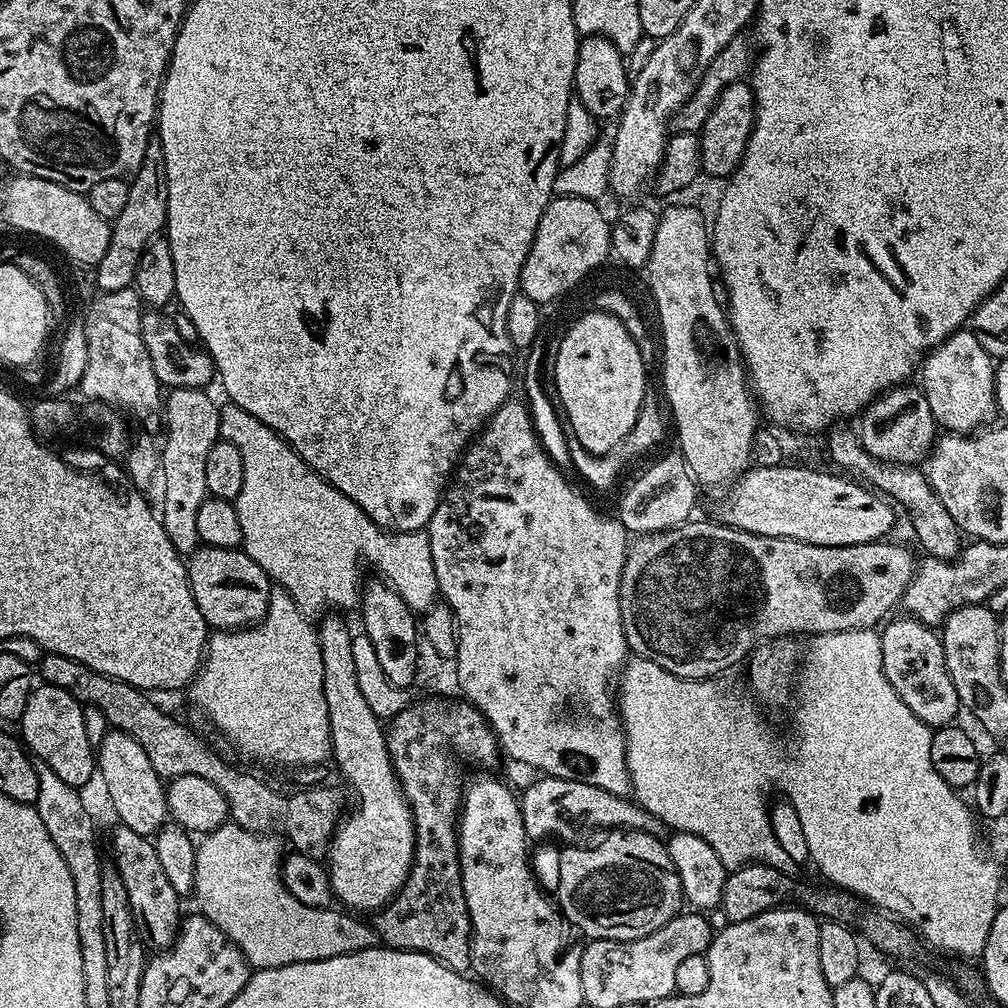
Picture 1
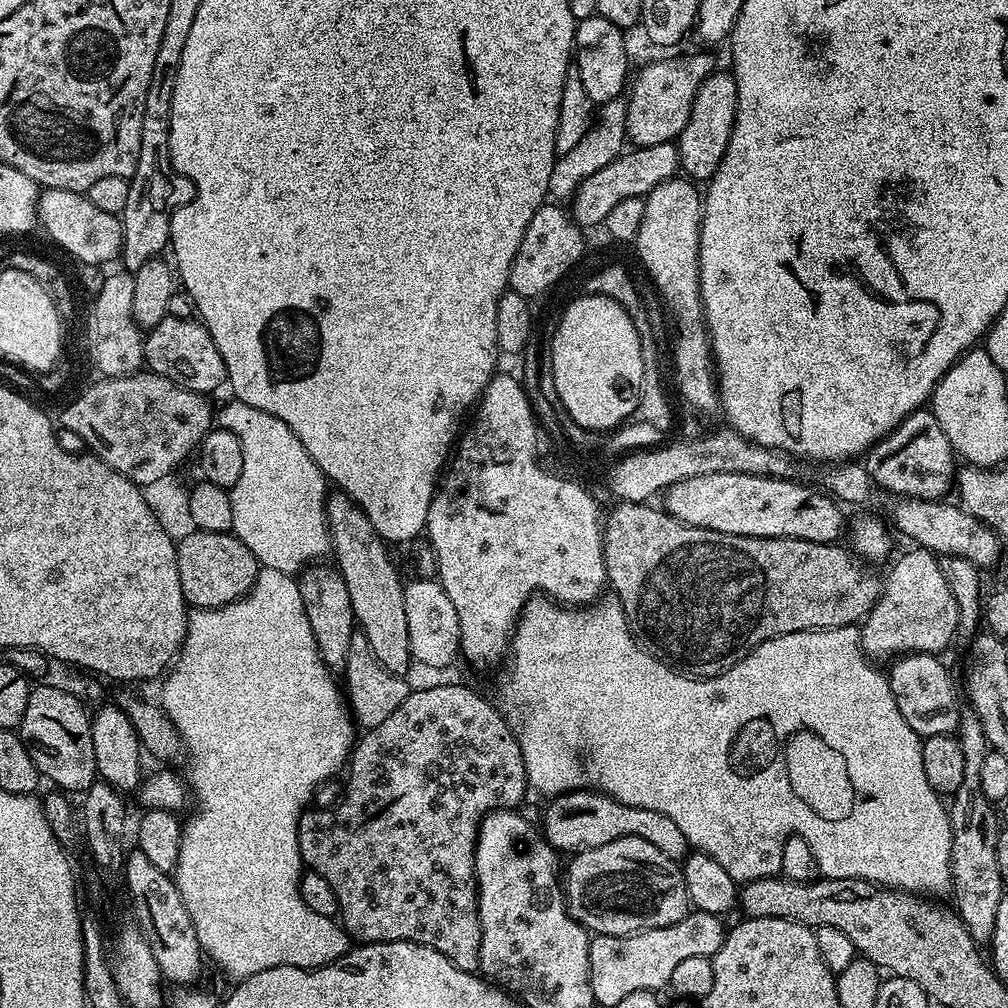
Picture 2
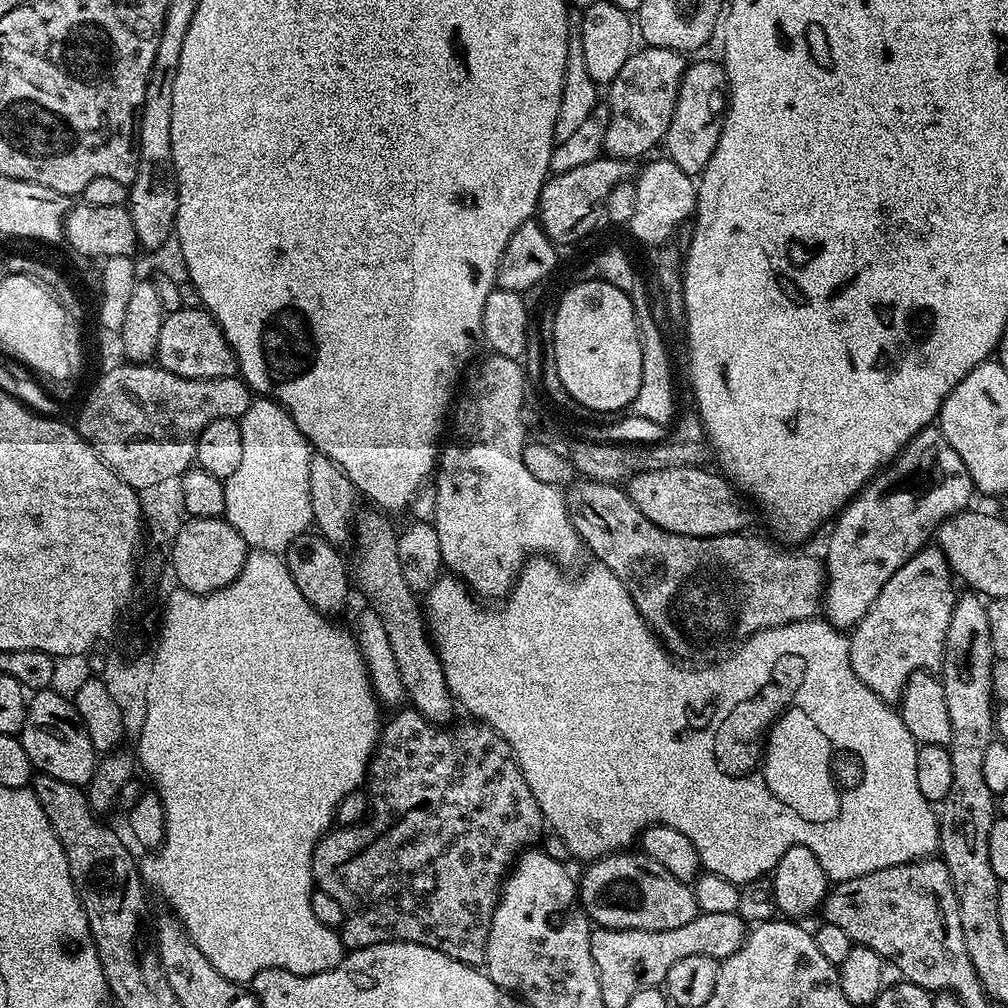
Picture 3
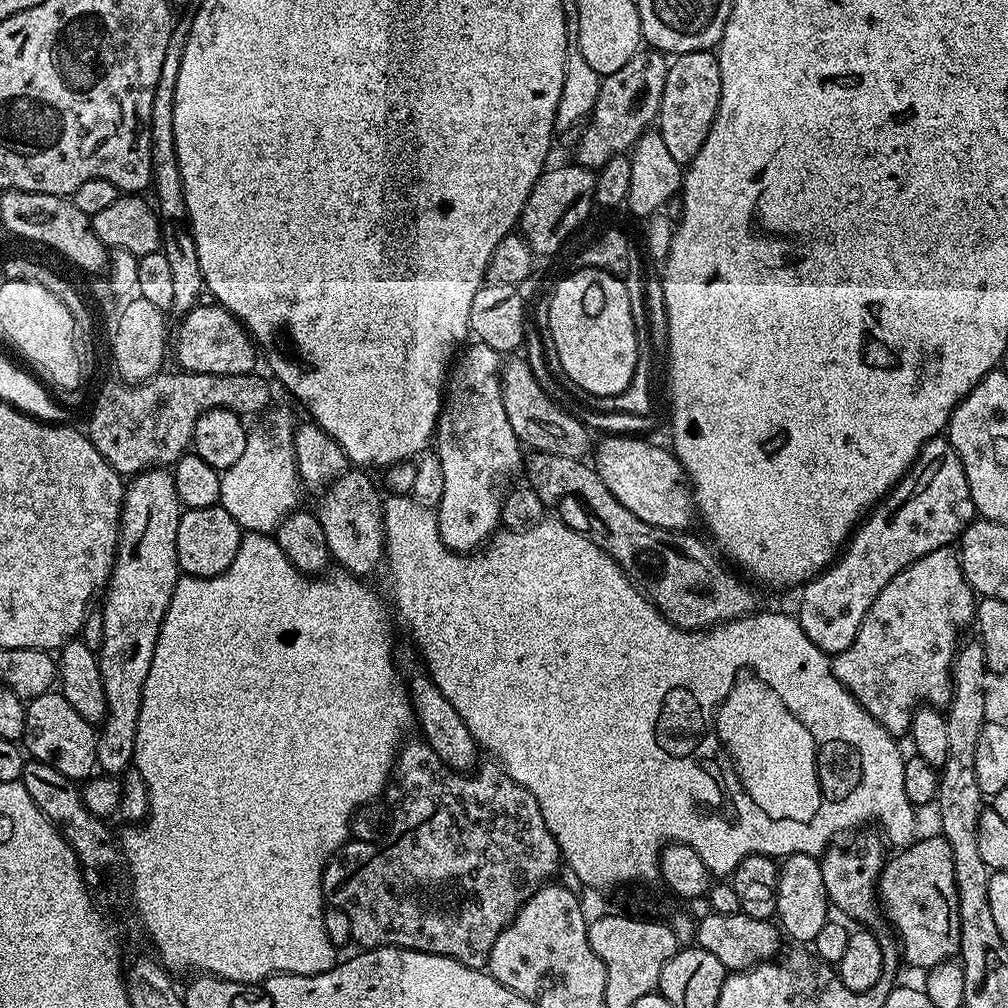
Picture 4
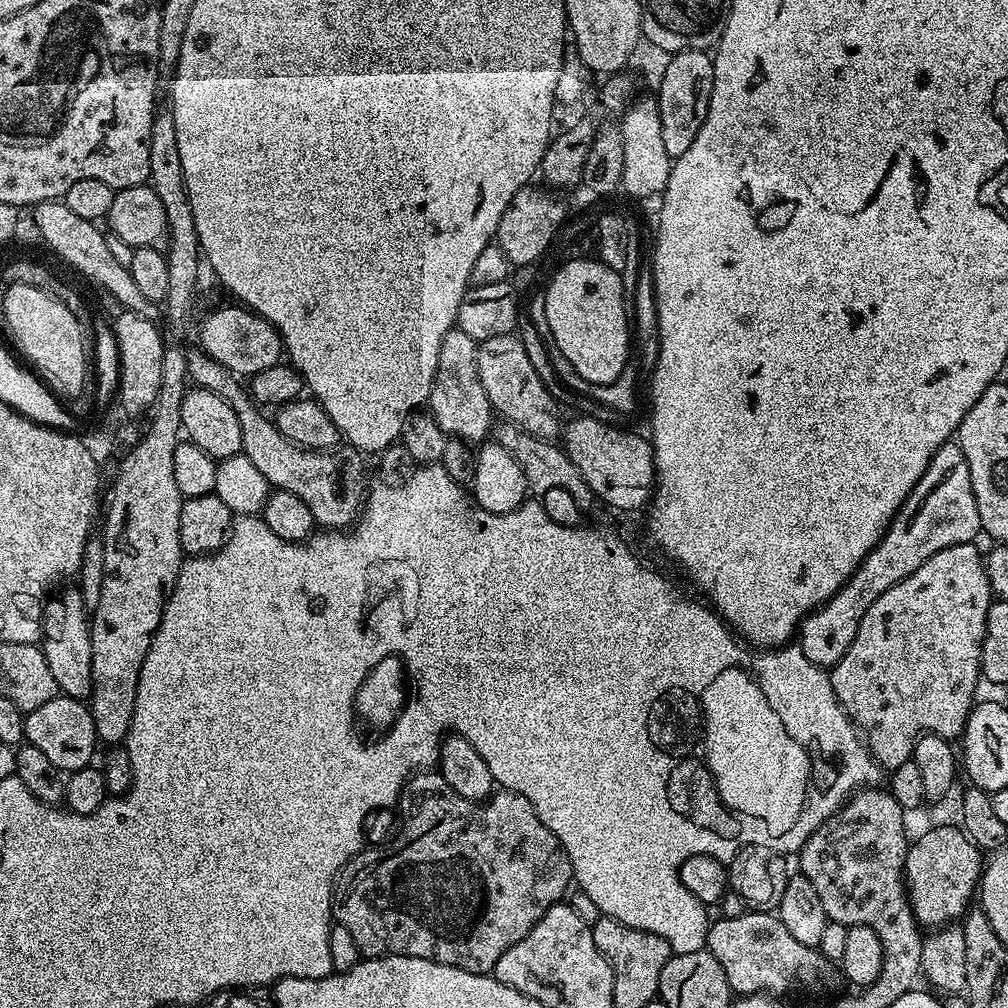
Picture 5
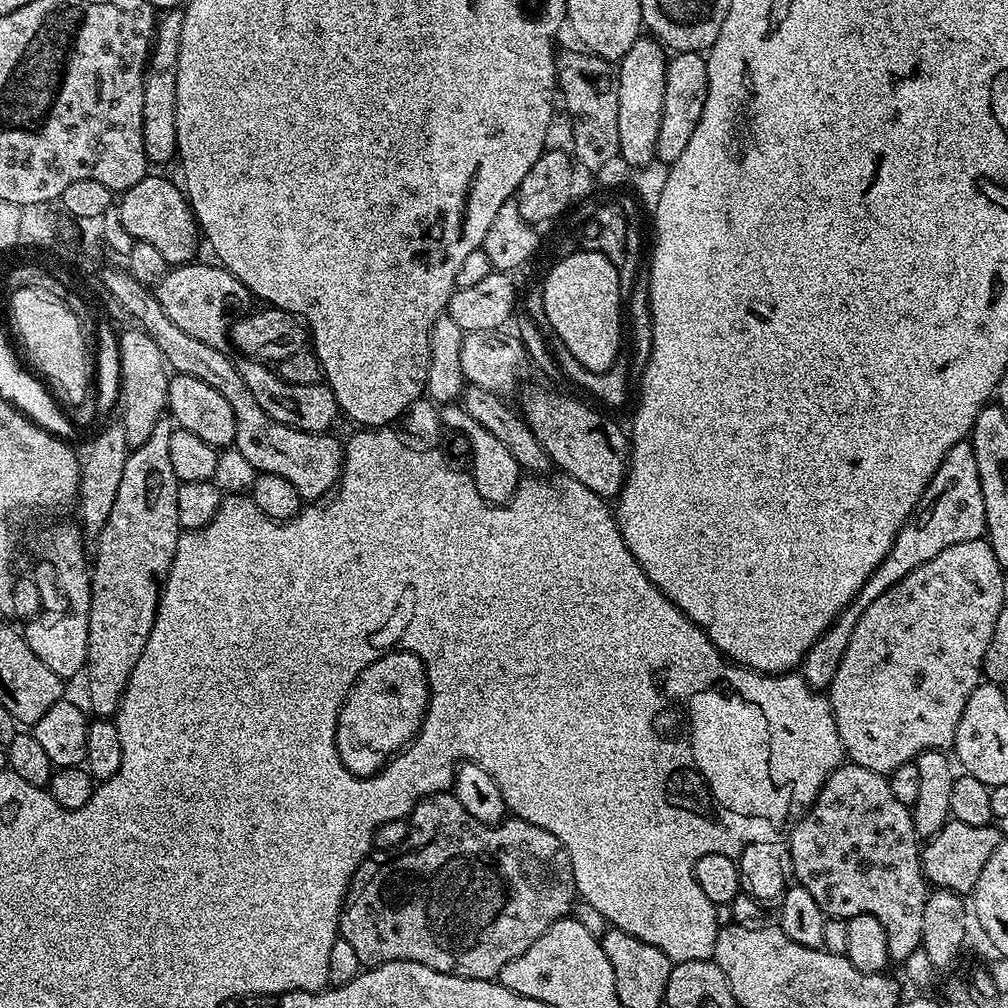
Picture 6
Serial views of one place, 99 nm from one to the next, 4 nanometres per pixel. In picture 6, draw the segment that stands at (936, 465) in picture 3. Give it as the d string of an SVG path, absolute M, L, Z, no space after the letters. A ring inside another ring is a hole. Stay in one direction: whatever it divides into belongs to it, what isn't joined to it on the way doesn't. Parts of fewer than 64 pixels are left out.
M967 439L959 440L942 458L934 478L926 486L922 498L908 517L908 521L896 536L896 541L886 558L866 578L862 590L847 604L843 612L815 637L812 649L804 656L802 675L813 690L826 690L832 685L834 674L838 674L838 666L842 662L842 654L846 654L846 646L850 646L850 634L854 634L854 626L858 618L874 602L874 598L882 598L890 586L897 584L906 574L910 574L918 566L930 562L942 550L955 544L979 540L985 535L986 506L982 498L982 482L978 474L978 462L974 458L974 450Z

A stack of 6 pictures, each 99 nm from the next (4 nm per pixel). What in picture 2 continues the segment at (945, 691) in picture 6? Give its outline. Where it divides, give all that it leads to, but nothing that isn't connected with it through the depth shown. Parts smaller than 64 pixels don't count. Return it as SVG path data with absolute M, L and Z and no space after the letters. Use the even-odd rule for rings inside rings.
M919 546L909 547L909 552L904 552L896 561L891 561L892 569L888 572L888 577L885 575L882 580L882 587L880 590L880 597L877 598L876 604L868 611L868 615L864 617L862 621L862 627L860 628L860 644L864 648L865 656L871 658L873 661L885 660L885 662L891 661L893 658L905 653L905 652L931 652L933 654L943 653L943 648L947 646L952 640L952 635L957 635L960 623L958 622L958 606L954 602L954 594L950 594L950 586L946 586L946 578L942 578L942 570L940 569L939 559L928 549Z

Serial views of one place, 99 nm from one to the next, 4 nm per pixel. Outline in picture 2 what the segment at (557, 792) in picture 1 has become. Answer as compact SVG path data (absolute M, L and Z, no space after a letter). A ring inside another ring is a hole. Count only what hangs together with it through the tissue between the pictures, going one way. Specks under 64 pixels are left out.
M581 790L568 792L564 796L554 796L547 804L542 835L560 854L594 850L598 846L606 846L606 842L614 842L627 836L646 838L650 846L658 846L658 850L662 850L666 858L677 862L683 861L690 851L686 834L682 834L682 826L678 826L678 822L673 822L671 818L666 818L666 814L658 814L658 810L642 810L636 806L626 806L614 797L595 790Z

